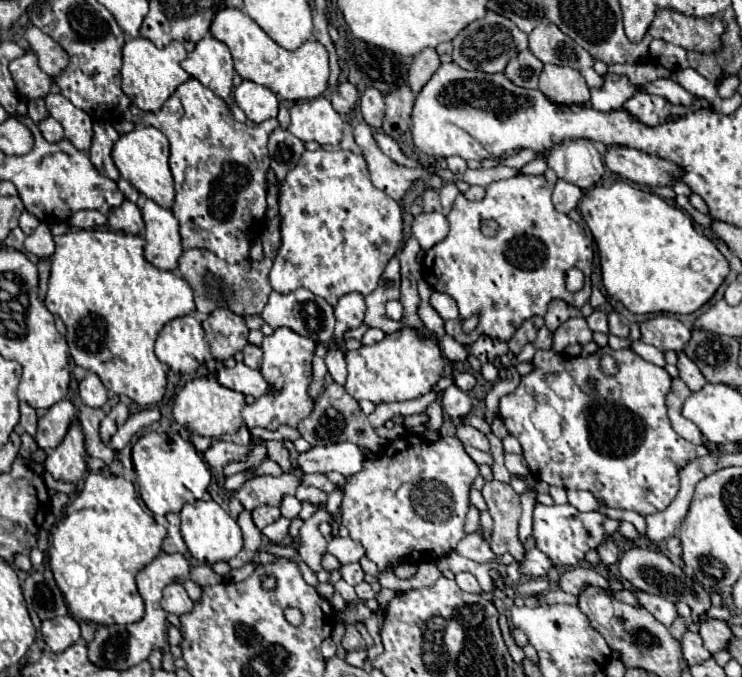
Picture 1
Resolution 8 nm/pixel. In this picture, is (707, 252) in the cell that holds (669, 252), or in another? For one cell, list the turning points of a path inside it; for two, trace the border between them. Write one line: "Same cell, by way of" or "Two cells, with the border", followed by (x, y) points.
Same cell, by way of (707, 251)

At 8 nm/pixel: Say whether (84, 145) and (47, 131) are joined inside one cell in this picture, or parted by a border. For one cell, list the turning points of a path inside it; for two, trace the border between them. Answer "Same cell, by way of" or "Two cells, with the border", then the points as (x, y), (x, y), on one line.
Two cells, with the border (49, 116), (52, 116), (52, 118), (55, 118), (62, 124), (65, 139)

